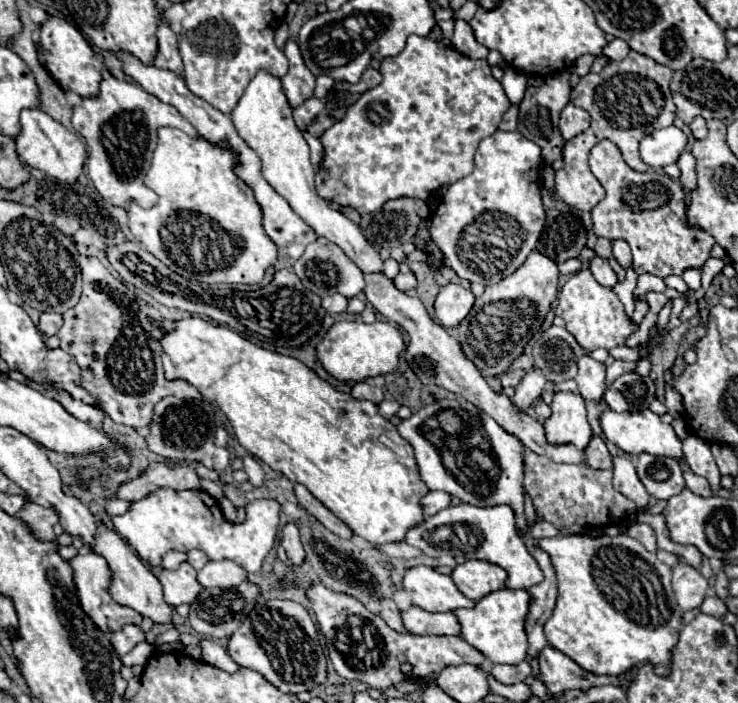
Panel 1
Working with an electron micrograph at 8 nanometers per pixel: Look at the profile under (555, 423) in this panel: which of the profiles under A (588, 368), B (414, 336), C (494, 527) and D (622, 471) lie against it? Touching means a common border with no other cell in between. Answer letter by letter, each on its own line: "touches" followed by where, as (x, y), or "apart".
A: touches (581, 395)
B: touches (559, 442)
C: apart
D: apart

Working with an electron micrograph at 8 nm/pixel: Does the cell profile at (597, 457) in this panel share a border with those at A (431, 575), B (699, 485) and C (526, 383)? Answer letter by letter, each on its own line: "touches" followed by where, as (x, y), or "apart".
A: apart
B: apart
C: apart

